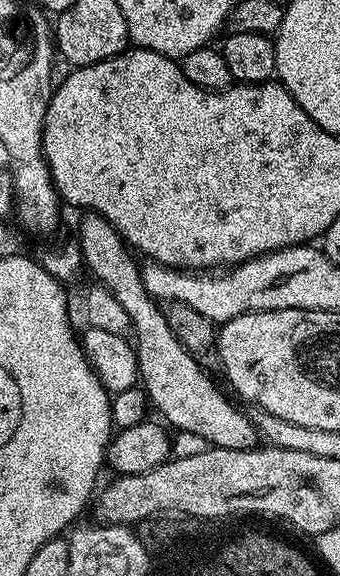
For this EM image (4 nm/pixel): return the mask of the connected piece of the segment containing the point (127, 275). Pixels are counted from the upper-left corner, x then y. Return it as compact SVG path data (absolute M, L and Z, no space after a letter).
M87 211L86 216L78 224L78 237L76 243L82 252L82 263L85 271L95 276L97 283L107 288L112 294L116 294L116 302L124 306L132 327L134 347L136 349L137 366L141 385L145 388L153 409L162 414L161 419L167 424L188 432L213 447L224 449L246 449L255 447L258 442L258 433L251 422L249 415L242 412L236 405L232 404L202 372L198 364L199 359L191 354L181 343L175 332L171 329L168 317L160 310L159 301L148 294L148 290L142 281L142 269L139 261L134 261L135 253L131 251L125 240L122 239L112 224L97 212Z

